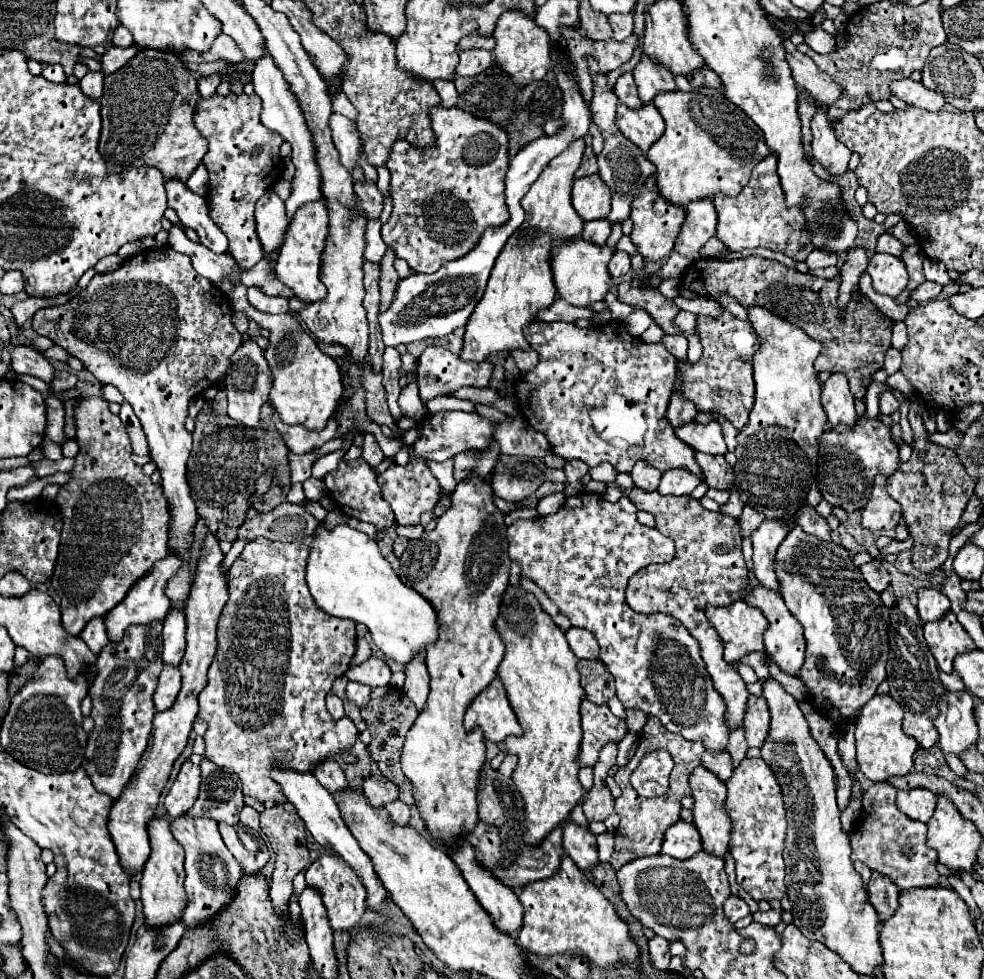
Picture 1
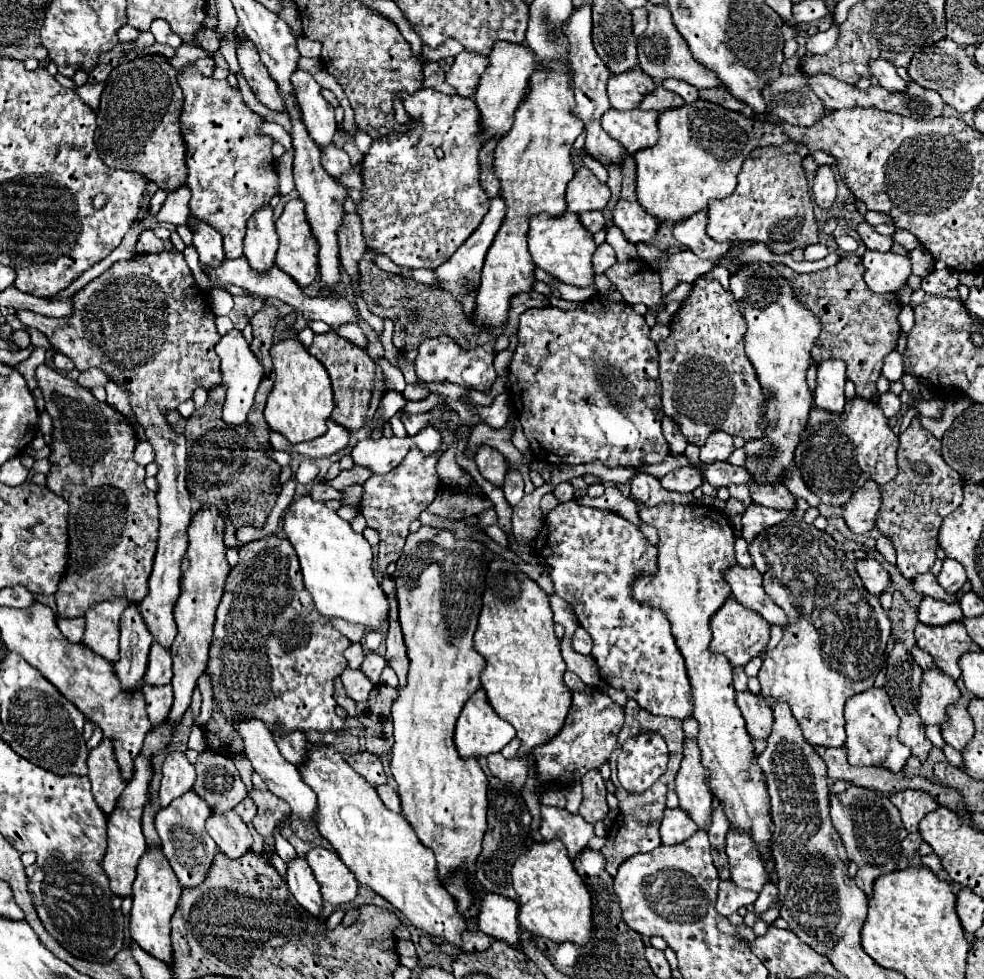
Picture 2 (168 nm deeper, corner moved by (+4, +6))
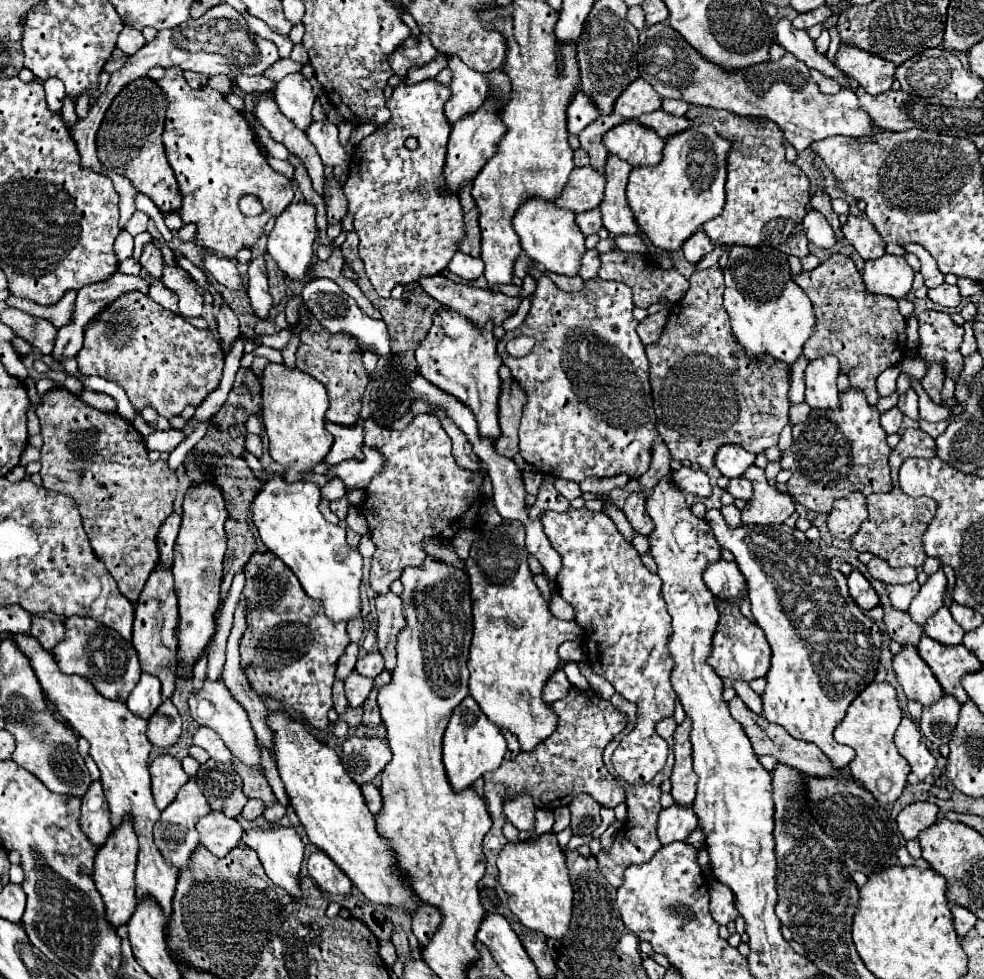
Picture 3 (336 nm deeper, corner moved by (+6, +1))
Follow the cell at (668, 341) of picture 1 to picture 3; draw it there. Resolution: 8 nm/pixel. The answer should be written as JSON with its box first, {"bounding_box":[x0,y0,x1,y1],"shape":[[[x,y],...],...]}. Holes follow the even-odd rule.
{"bounding_box":[637,310,667,346],"shape":[[[661,310],[661,312],[657,312],[657,314],[651,314],[651,316],[647,316],[643,322],[639,322],[637,334],[639,334],[641,342],[643,342],[645,346],[657,342],[657,340],[661,338],[661,330],[663,330],[665,322],[667,322],[667,310]]]}

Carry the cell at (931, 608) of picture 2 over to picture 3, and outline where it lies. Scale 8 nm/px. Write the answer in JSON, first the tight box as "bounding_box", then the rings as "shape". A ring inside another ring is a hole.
{"bounding_box":[925,608,965,646],"shape":[[[941,608],[941,610],[937,610],[937,614],[933,614],[927,620],[925,634],[945,646],[957,646],[963,642],[965,630],[961,630],[961,626],[957,626],[957,622],[953,622],[949,608]]]}

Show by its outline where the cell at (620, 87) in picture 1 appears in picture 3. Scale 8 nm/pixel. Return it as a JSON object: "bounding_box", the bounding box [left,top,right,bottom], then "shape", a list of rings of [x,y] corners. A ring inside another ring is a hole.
{"bounding_box":[615,78,661,120],"shape":[[[637,78],[635,82],[631,82],[629,88],[615,102],[615,112],[629,120],[637,120],[641,114],[647,114],[659,108],[661,108],[661,96],[643,78]]]}

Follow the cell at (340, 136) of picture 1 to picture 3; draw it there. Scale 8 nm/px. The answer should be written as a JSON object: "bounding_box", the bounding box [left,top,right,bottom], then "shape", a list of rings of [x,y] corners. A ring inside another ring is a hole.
{"bounding_box":[275,74,315,130],"shape":[[[287,74],[275,86],[275,102],[281,114],[285,114],[297,128],[307,130],[311,126],[311,108],[315,102],[315,94],[303,74]]]}

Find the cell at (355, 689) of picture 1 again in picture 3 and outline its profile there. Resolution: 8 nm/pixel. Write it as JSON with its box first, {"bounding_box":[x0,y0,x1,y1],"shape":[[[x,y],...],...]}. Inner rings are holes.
{"bounding_box":[345,670,373,708],"shape":[[[353,670],[345,680],[345,696],[349,700],[349,706],[353,708],[361,706],[367,700],[371,688],[373,688],[373,678],[365,678]]]}

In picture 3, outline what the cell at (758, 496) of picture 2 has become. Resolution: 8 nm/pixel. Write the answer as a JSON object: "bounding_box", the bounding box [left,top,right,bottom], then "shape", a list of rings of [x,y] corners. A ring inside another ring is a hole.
{"bounding_box":[727,476,753,500],"shape":[[[743,476],[729,480],[729,484],[727,484],[727,492],[729,492],[733,498],[741,498],[741,500],[749,500],[749,498],[753,496],[753,490],[751,490],[749,480],[743,478]]]}

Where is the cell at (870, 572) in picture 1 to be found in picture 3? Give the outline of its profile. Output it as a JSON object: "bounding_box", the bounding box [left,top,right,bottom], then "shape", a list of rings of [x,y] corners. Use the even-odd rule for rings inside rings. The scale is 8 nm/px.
{"bounding_box":[847,570,879,610],"shape":[[[853,570],[847,578],[847,586],[849,586],[849,596],[855,600],[855,604],[861,608],[861,610],[871,610],[879,604],[879,596],[875,594],[873,586],[867,582],[867,578]]]}

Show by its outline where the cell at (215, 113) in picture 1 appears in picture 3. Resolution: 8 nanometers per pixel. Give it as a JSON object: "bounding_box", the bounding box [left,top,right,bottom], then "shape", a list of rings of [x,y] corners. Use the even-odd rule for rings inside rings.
{"bounding_box":[157,66,293,258],"shape":[[[179,66],[167,68],[157,84],[167,100],[163,146],[181,192],[179,216],[185,224],[197,226],[193,240],[197,246],[235,258],[243,246],[257,242],[269,218],[279,216],[291,204],[293,186],[289,178],[267,164],[267,156],[257,148],[249,122],[229,106],[221,92],[209,86],[191,88]],[[247,194],[263,204],[259,216],[247,218],[239,210],[239,200]]]}

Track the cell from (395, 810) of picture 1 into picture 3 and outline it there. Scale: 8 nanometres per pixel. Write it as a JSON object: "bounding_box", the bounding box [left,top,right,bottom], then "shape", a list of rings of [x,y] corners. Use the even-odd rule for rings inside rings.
{"bounding_box":[361,784,381,814],"shape":[[[361,784],[361,794],[363,794],[365,804],[371,810],[371,814],[377,814],[381,810],[381,794],[379,794],[379,788],[373,786],[373,784]]]}

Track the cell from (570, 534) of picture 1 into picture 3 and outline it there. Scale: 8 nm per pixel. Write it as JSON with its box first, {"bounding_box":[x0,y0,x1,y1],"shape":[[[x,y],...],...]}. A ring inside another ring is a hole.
{"bounding_box":[541,508,677,786],"shape":[[[569,508],[567,512],[561,512],[561,514],[559,514],[559,512],[543,512],[541,522],[543,522],[543,532],[545,532],[545,536],[549,538],[551,546],[559,552],[559,556],[561,556],[561,560],[563,560],[563,568],[561,568],[561,572],[557,574],[557,590],[559,590],[561,598],[567,600],[567,602],[575,608],[575,612],[577,612],[575,622],[583,628],[583,634],[585,634],[587,660],[591,662],[593,670],[595,670],[599,676],[603,676],[603,678],[615,688],[617,694],[621,694],[621,696],[623,696],[625,700],[629,700],[629,702],[635,702],[635,706],[637,706],[637,724],[635,724],[633,732],[627,734],[627,736],[621,740],[621,744],[617,746],[617,750],[615,750],[615,754],[613,754],[613,766],[615,766],[617,774],[619,774],[625,782],[629,782],[631,786],[647,784],[647,782],[651,782],[651,780],[655,778],[655,774],[665,766],[665,760],[667,760],[667,742],[655,732],[655,724],[657,724],[661,718],[665,718],[665,716],[673,716],[675,698],[677,698],[677,694],[675,694],[675,690],[673,690],[673,686],[671,686],[671,682],[669,682],[669,670],[673,670],[673,658],[669,658],[669,648],[667,648],[671,630],[669,630],[669,612],[667,612],[667,608],[665,608],[665,600],[663,600],[663,594],[661,594],[661,580],[659,580],[657,574],[651,574],[651,572],[643,566],[641,556],[637,554],[637,550],[619,534],[617,526],[613,524],[613,520],[611,520],[605,512],[593,512],[593,510],[587,510],[587,508],[579,508],[579,510]]]}

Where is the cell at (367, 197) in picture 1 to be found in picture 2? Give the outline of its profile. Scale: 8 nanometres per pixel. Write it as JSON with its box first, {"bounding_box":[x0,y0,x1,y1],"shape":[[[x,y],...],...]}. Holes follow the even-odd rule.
{"bounding_box":[321,145,351,179],"shape":[[[329,145],[329,147],[321,147],[323,149],[323,167],[327,169],[329,175],[333,175],[335,179],[339,179],[347,169],[351,169],[351,163],[349,163],[349,155],[335,147],[335,145]]]}

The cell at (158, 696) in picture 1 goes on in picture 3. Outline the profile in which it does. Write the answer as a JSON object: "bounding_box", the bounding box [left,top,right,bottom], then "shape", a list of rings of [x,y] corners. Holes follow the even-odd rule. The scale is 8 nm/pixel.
{"bounding_box":[147,700,181,748],"shape":[[[171,700],[163,702],[149,720],[147,738],[153,746],[169,748],[179,740],[179,736],[181,736],[181,716]]]}

